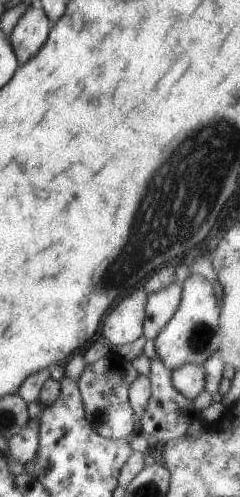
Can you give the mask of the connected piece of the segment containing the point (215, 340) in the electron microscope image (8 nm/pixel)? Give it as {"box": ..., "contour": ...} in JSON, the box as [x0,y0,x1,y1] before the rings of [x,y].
{"box":[154,273,222,400],"contour":[[[193,273],[182,287],[182,300],[169,322],[154,338],[156,354],[172,370],[172,385],[189,400],[193,400],[205,386],[205,362],[220,348],[222,336],[219,326],[219,304],[211,281]]]}

